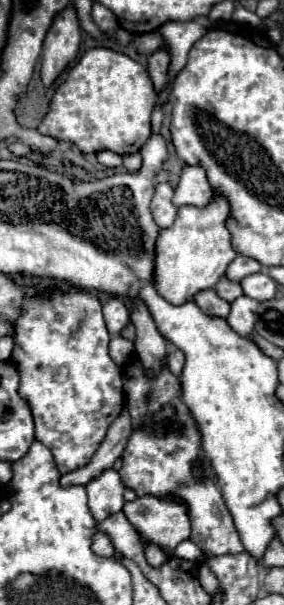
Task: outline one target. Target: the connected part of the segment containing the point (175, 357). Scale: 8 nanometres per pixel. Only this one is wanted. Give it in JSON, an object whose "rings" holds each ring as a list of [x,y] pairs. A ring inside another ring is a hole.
{"rings":[[[169,343],[167,349],[169,349],[169,353],[167,353],[167,367],[169,367],[169,371],[173,375],[181,377],[181,371],[183,371],[183,365],[185,365],[185,355],[171,343]]]}

